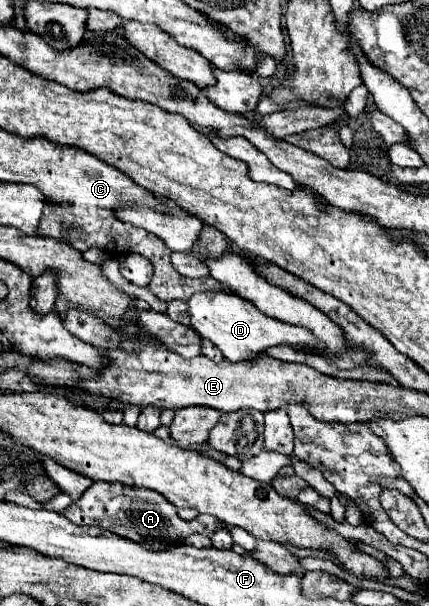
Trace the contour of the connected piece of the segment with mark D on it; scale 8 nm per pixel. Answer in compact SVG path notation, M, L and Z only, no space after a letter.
M195 293L187 301L187 309L191 315L193 329L199 331L201 337L209 339L227 361L239 363L239 361L253 361L259 355L263 355L269 347L289 345L299 353L313 355L313 353L325 353L325 345L315 339L305 327L289 325L277 319L271 319L263 315L251 301L241 299L235 293Z

